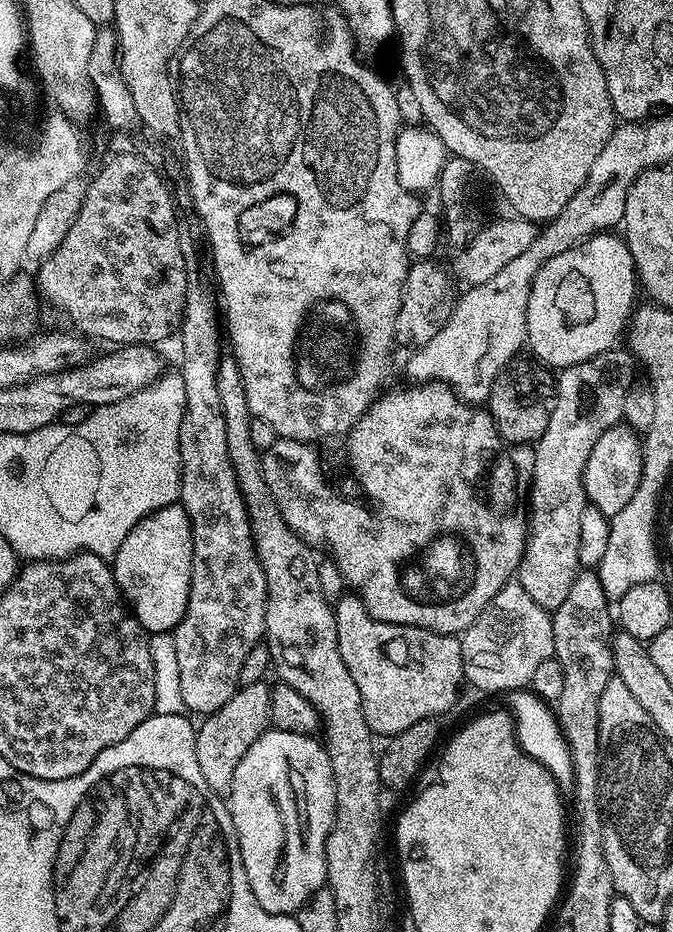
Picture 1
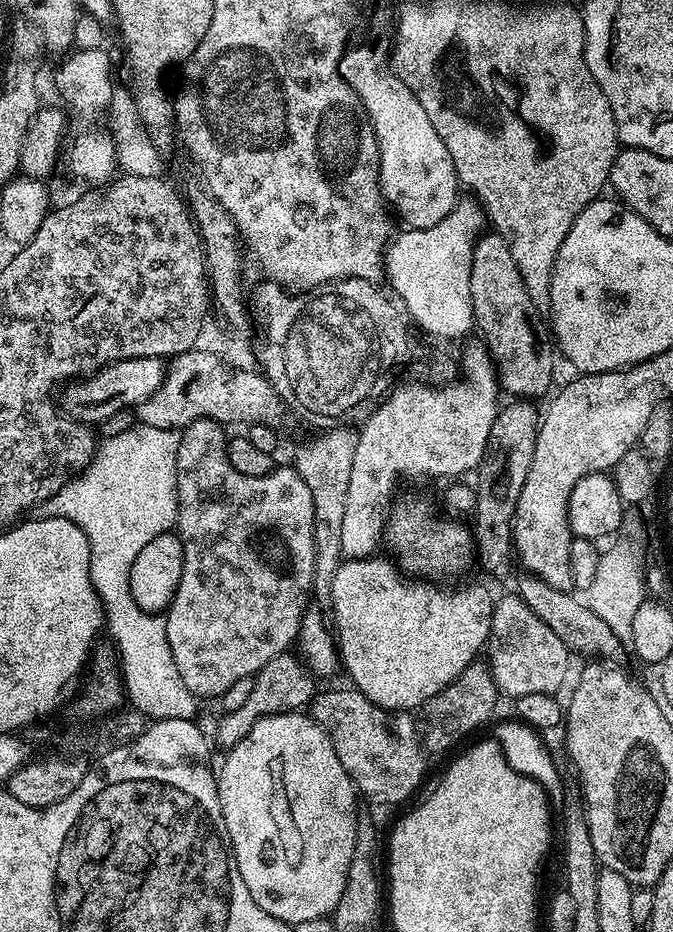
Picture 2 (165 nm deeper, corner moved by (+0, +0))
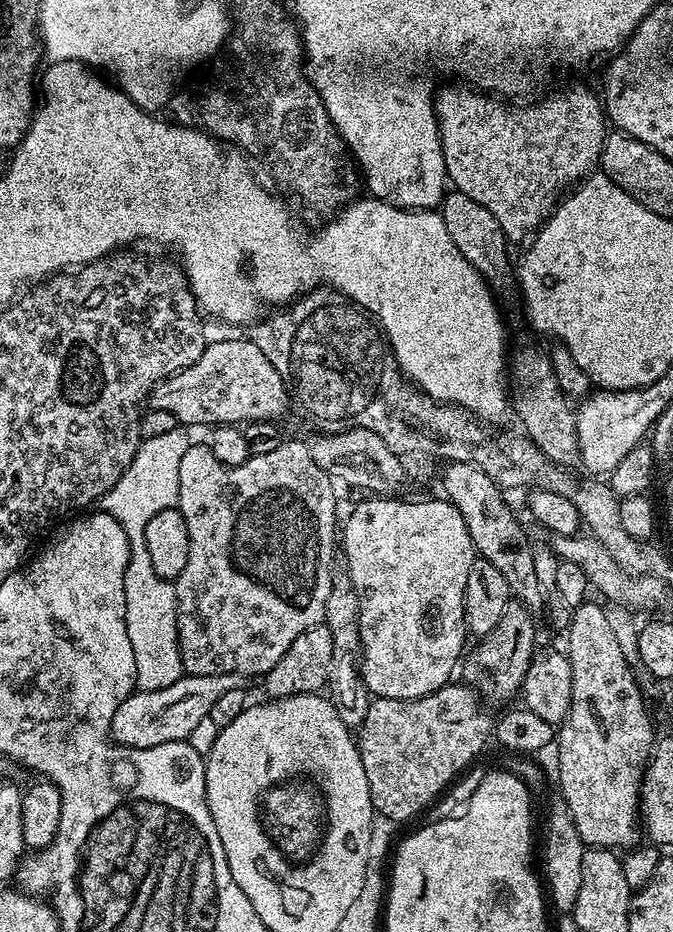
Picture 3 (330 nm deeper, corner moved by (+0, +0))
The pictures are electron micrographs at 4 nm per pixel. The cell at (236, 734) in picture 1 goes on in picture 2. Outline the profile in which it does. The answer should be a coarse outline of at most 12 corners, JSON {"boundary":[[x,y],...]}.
{"boundary":[[291,651],[257,672],[254,691],[224,712],[216,740],[227,750],[263,716],[311,705],[317,681]]}

